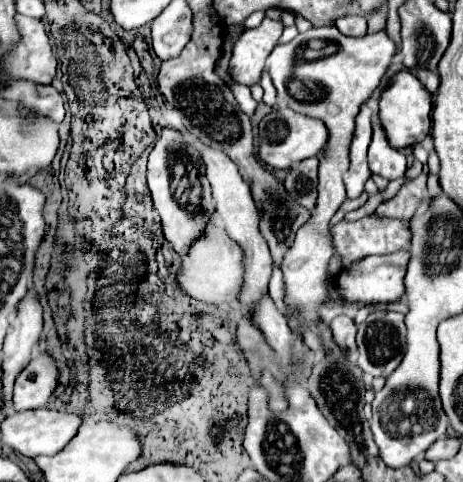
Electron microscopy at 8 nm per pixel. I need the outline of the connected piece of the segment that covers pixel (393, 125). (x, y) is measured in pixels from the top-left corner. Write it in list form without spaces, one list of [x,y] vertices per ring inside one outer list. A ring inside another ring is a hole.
[[[399,71],[379,97],[379,121],[393,149],[403,149],[425,139],[431,131],[431,95],[411,71]]]

